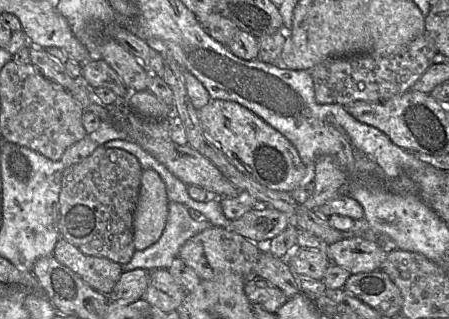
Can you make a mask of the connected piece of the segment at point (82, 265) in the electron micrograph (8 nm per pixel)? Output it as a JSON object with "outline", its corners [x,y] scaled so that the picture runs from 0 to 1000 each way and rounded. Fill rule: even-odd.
{"outline":[[[134,746],[118,784],[120,806],[167,853],[194,893],[243,928],[274,856],[272,831],[232,806],[185,796],[174,777]]]}

